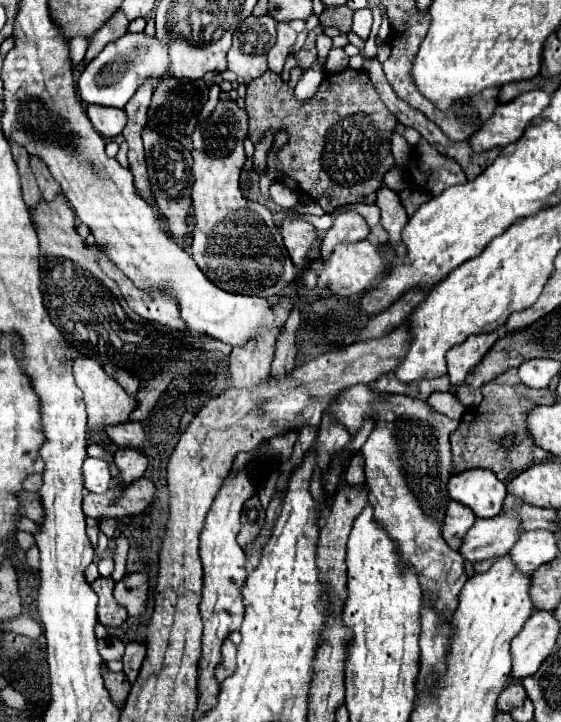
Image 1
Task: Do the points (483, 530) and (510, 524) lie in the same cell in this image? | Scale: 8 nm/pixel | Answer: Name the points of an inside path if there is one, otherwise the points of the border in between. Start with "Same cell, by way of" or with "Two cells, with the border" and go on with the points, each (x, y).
Same cell, by way of (499, 525)

